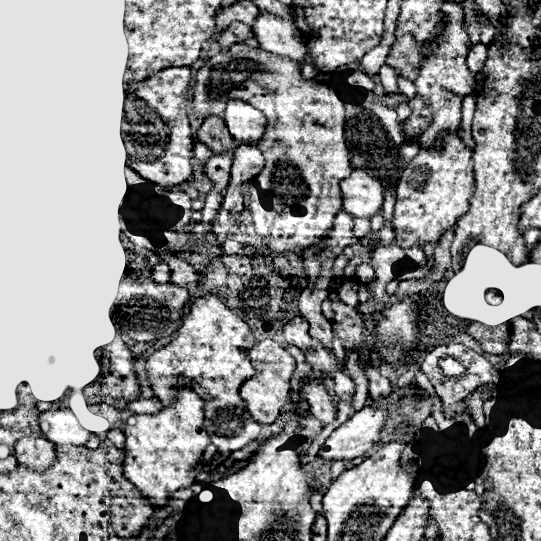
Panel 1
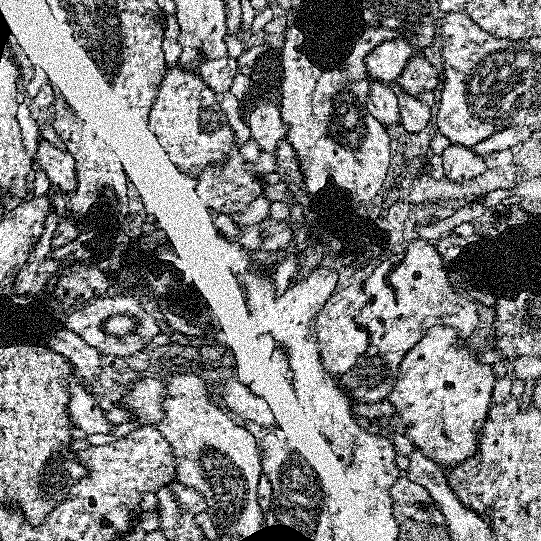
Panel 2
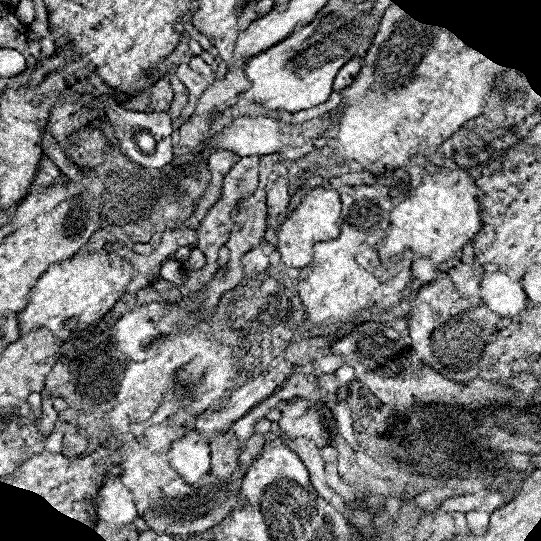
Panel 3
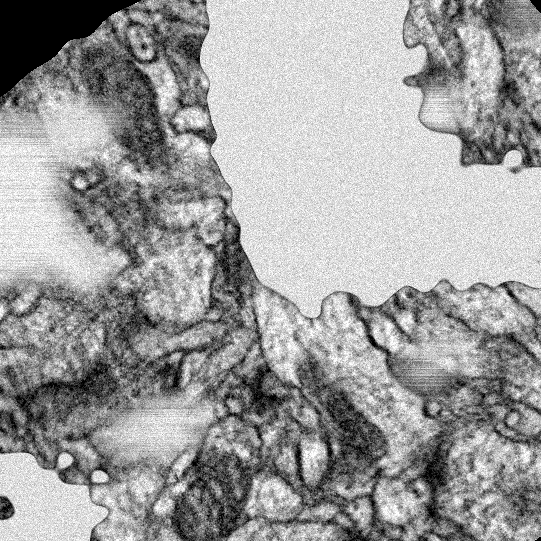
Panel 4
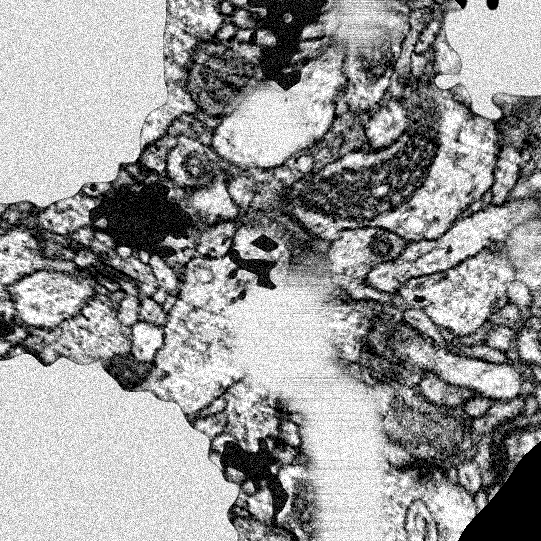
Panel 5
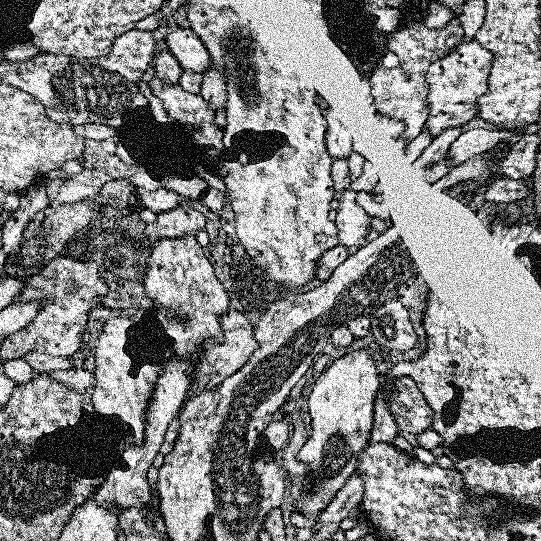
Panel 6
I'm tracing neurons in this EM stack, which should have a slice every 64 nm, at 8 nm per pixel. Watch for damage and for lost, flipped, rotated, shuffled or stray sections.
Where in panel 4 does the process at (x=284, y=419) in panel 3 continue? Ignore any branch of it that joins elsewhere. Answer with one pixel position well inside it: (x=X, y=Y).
(x=209, y=411)

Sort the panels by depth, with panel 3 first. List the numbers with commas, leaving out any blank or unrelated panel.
3, 1, 2, 4, 6, 5

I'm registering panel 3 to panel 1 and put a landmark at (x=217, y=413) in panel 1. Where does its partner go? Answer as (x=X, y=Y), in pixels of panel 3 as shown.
(x=370, y=228)

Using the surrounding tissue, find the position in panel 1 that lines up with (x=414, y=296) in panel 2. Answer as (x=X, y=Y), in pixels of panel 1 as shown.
(x=204, y=347)

